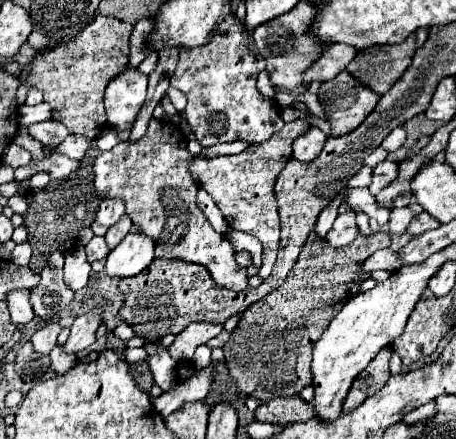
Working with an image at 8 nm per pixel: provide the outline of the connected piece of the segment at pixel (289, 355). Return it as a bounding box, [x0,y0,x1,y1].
[223,231,391,403]

